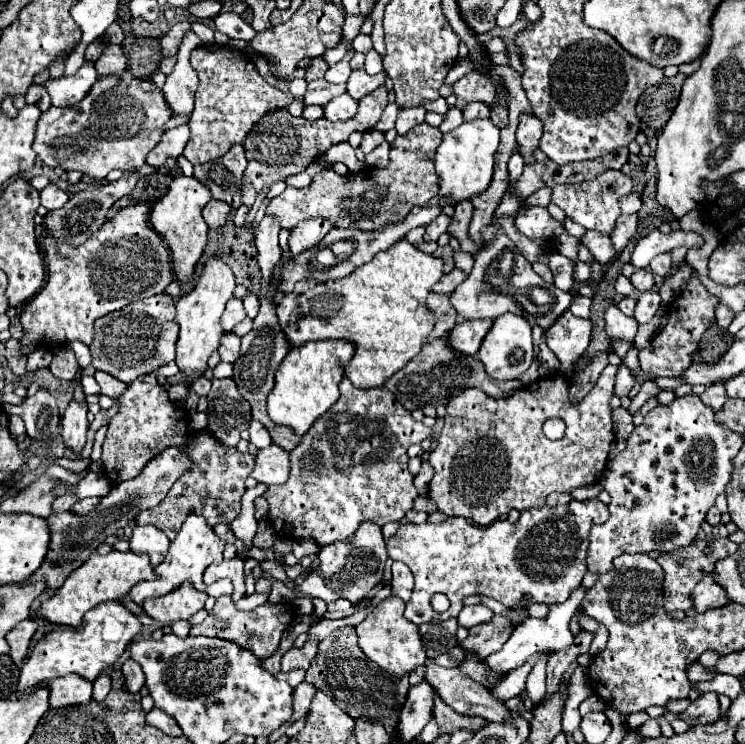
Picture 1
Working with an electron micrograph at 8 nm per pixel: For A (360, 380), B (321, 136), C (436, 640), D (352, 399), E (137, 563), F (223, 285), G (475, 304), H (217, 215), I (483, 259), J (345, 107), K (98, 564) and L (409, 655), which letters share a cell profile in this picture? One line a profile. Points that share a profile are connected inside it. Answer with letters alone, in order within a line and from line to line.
A
B
C
D
E K
F
G I
H
J
L

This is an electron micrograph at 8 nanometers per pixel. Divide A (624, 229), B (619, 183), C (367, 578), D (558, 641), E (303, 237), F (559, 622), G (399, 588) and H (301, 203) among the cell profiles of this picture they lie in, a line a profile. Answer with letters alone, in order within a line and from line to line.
A
B
C
D F
E
G
H

